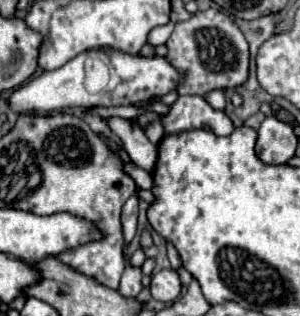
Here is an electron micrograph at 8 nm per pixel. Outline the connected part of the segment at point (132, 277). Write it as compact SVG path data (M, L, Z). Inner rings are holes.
M127 256L127 266L125 272L121 276L121 286L119 286L119 294L125 298L135 298L141 292L141 268L131 266L129 256Z

